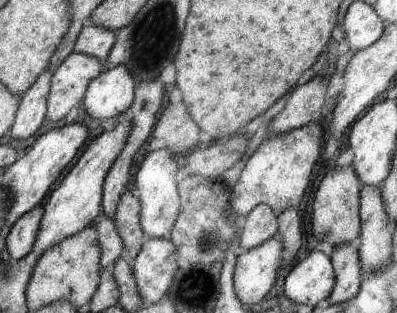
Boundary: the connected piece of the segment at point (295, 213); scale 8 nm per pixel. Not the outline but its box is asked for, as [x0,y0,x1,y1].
[277,206,302,276]

